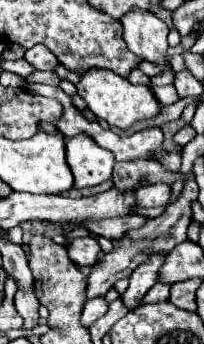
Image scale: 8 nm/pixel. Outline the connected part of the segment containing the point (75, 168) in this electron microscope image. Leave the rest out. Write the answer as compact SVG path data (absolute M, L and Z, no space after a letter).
M79 134L65 142L67 164L75 176L75 188L91 188L111 178L115 158L111 152L95 146L91 138Z

